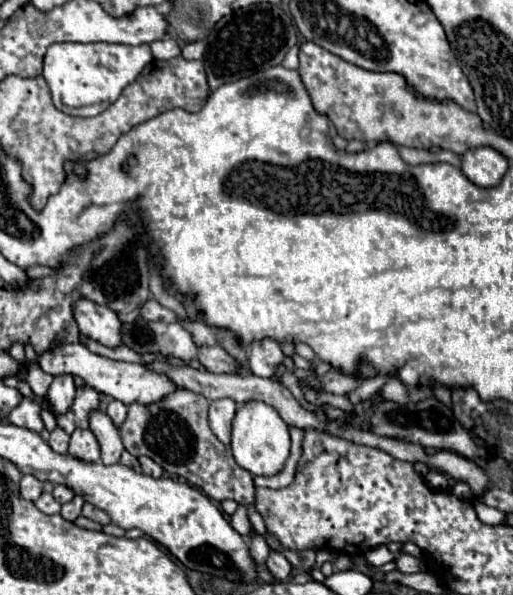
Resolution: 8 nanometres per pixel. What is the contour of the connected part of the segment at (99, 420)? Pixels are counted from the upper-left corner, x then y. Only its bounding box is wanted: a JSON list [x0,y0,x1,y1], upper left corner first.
[89,411,125,465]

